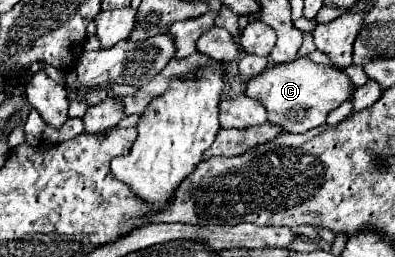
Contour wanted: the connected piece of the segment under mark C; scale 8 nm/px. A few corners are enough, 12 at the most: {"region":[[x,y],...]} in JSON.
{"region":[[309,58],[245,84],[267,122],[307,132],[355,88]]}

